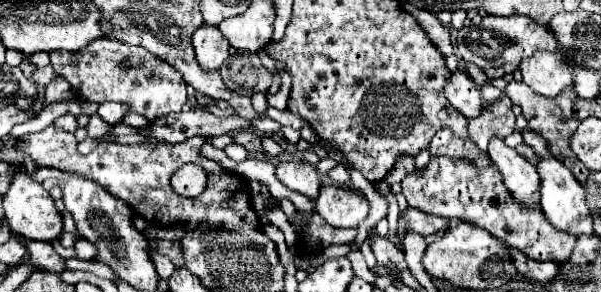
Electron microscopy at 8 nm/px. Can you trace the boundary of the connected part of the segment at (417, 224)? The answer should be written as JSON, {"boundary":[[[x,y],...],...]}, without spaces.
{"boundary":[[[409,207],[399,217],[397,239],[399,239],[399,245],[401,245],[401,239],[407,231],[413,231],[413,233],[419,233],[419,235],[431,235],[431,233],[437,233],[441,229],[447,229],[449,225],[451,225],[449,219],[435,217],[435,215],[429,215],[429,213],[421,213],[419,209]]]}

